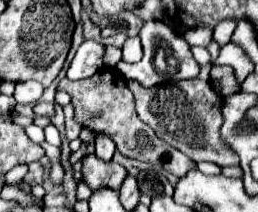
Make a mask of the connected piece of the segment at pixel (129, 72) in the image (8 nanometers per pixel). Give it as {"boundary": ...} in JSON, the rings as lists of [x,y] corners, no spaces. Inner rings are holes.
{"boundary":[[[144,20],[140,38],[142,38],[142,48],[144,48],[142,60],[136,64],[118,62],[118,66],[116,66],[124,78],[134,78],[142,86],[150,88],[150,86],[162,84],[166,80],[186,80],[186,78],[198,76],[198,64],[192,58],[188,42],[182,36],[178,36],[170,24],[164,24],[162,20]]]}

